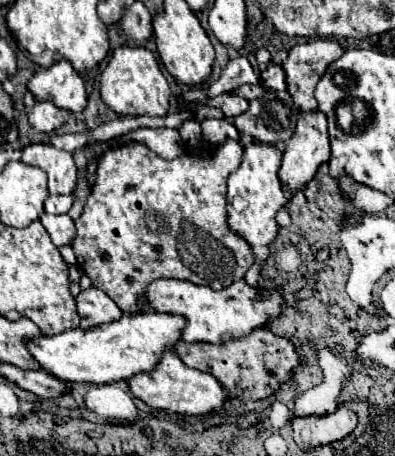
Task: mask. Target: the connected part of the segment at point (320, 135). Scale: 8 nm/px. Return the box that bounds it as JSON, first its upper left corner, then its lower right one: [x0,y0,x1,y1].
[280,112,330,194]

